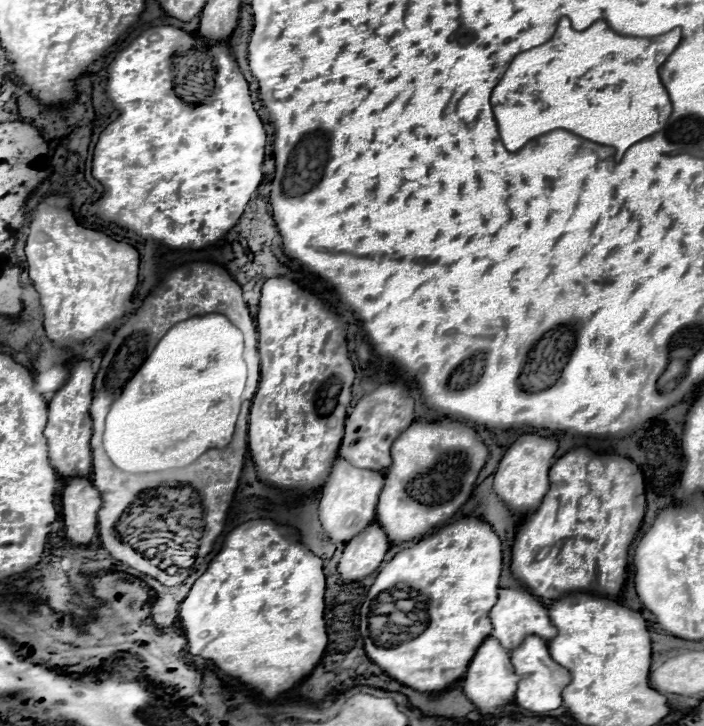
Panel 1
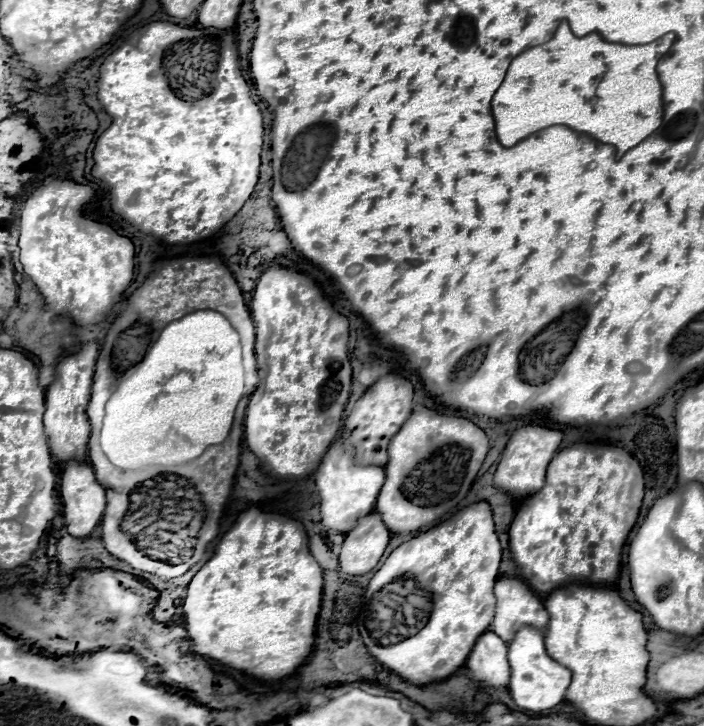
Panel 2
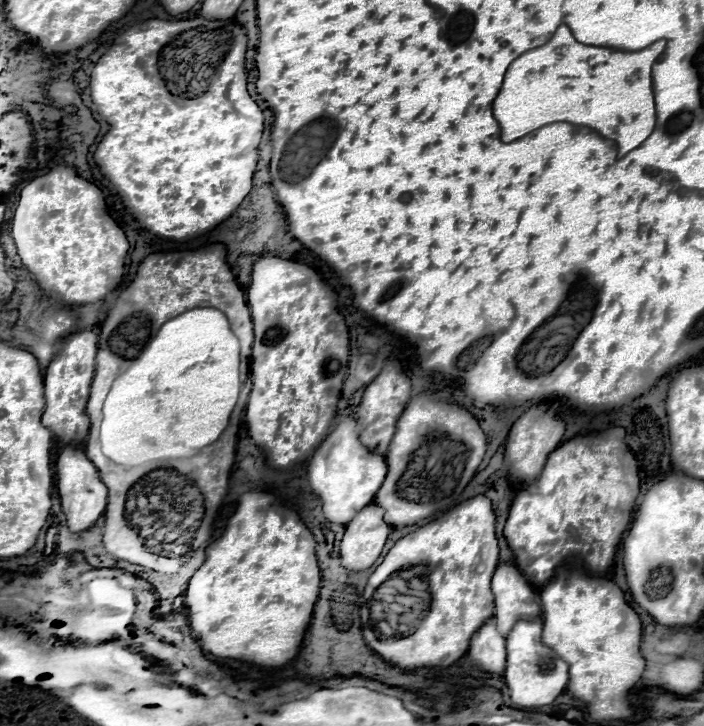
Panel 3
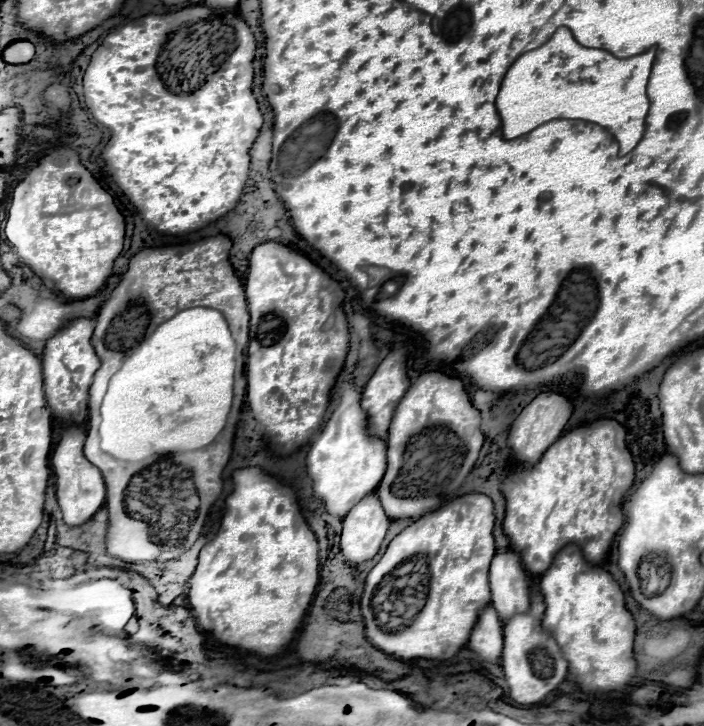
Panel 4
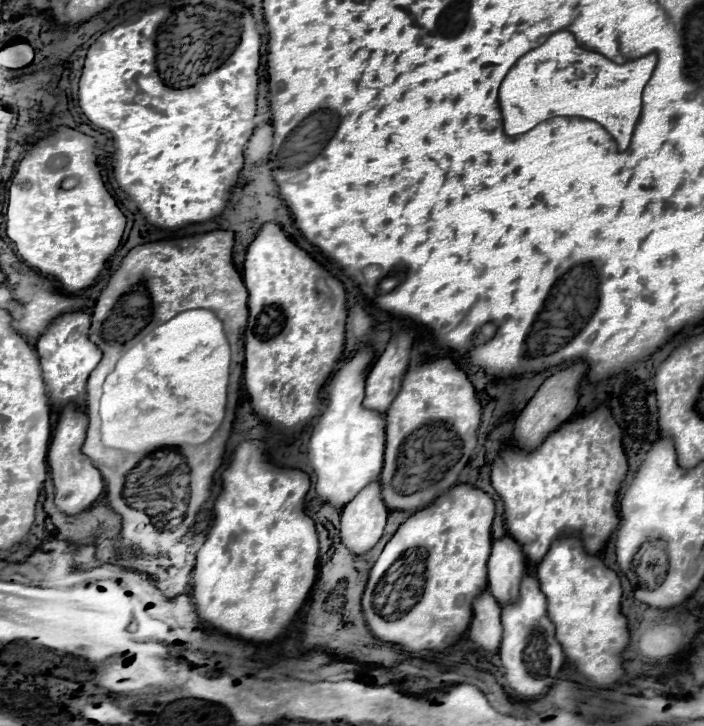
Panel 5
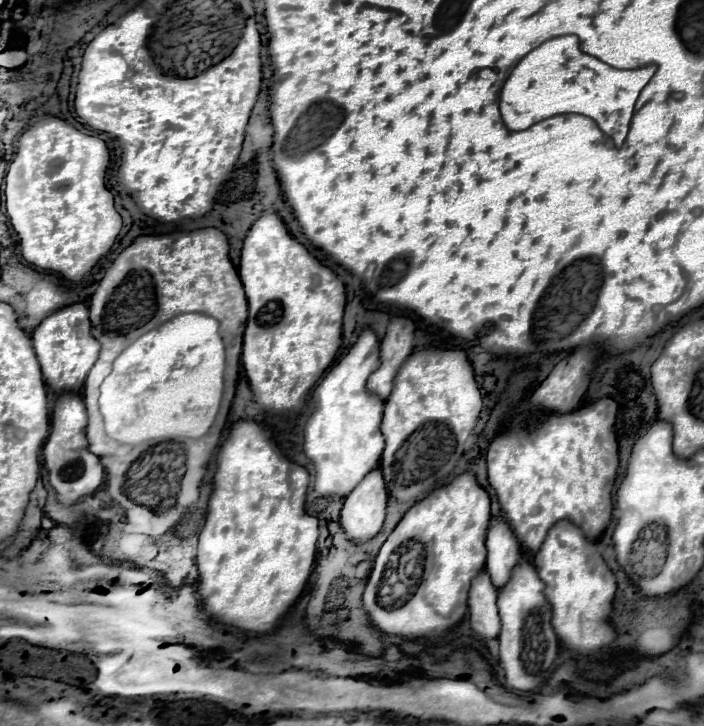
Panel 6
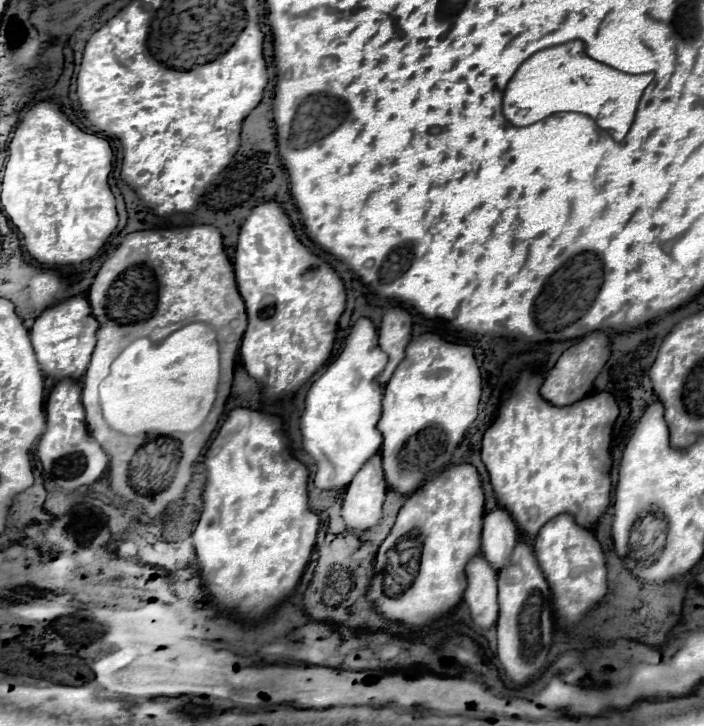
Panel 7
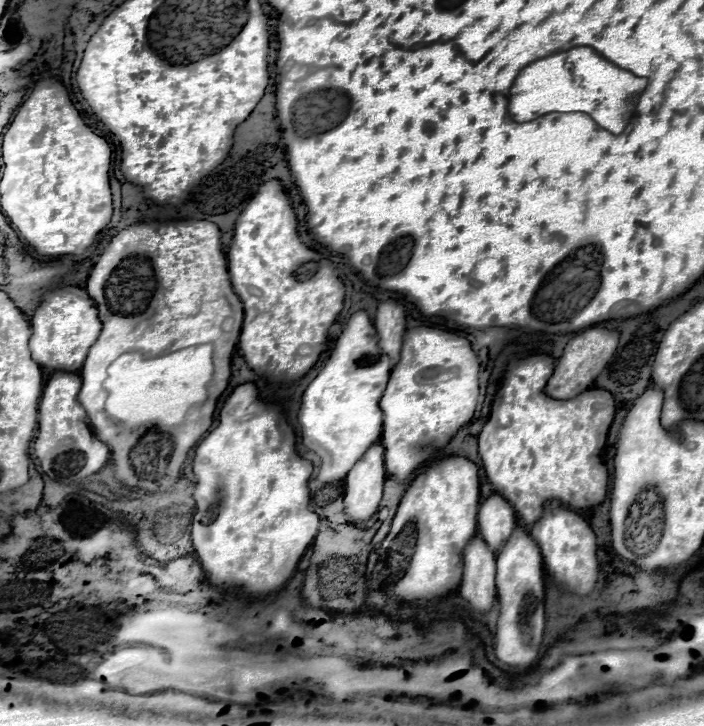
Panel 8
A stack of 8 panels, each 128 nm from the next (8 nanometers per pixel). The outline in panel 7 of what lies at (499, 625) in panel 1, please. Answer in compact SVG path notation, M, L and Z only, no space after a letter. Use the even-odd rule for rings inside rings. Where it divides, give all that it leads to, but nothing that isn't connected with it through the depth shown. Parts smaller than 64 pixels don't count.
M496 508L484 516L482 554L494 566L494 570L506 566L516 542L518 542L518 530L506 510Z

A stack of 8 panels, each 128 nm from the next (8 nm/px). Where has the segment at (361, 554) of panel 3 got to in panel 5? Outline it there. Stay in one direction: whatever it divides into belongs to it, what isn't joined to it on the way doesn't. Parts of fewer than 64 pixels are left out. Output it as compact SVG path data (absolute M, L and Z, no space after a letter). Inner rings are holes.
M374 480L370 482L366 488L362 488L344 508L342 508L342 520L340 520L340 538L342 542L348 546L348 550L352 554L364 554L370 548L374 548L374 544L380 540L384 526L386 526L386 518L388 518L388 508L382 502L382 494L380 494L380 482Z

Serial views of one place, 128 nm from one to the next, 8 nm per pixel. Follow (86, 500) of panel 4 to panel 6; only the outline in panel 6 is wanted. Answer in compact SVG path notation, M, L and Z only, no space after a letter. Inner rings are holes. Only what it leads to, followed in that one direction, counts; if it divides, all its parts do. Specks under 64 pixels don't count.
M66 392L58 396L52 412L52 424L50 424L50 436L44 442L42 448L44 466L48 468L48 480L58 492L58 498L62 504L70 506L78 502L82 496L90 496L96 492L104 482L104 468L100 464L100 458L88 450L86 440L86 408L80 394Z

